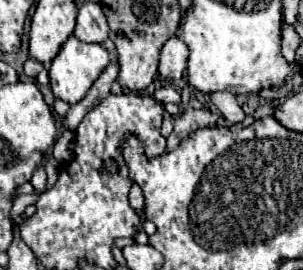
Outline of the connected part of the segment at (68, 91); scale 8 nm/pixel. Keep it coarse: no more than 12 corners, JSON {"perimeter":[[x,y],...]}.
{"perimeter":[[76,36],[50,66],[54,98],[80,102],[108,64],[102,44]]}

